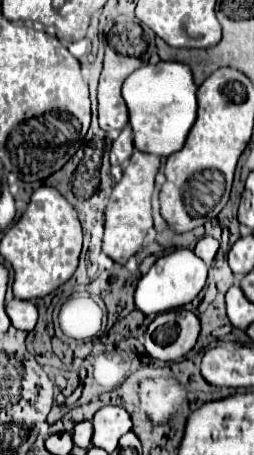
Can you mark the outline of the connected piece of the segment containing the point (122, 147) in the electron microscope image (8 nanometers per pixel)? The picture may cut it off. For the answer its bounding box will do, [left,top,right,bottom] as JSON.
[111,125,133,165]

